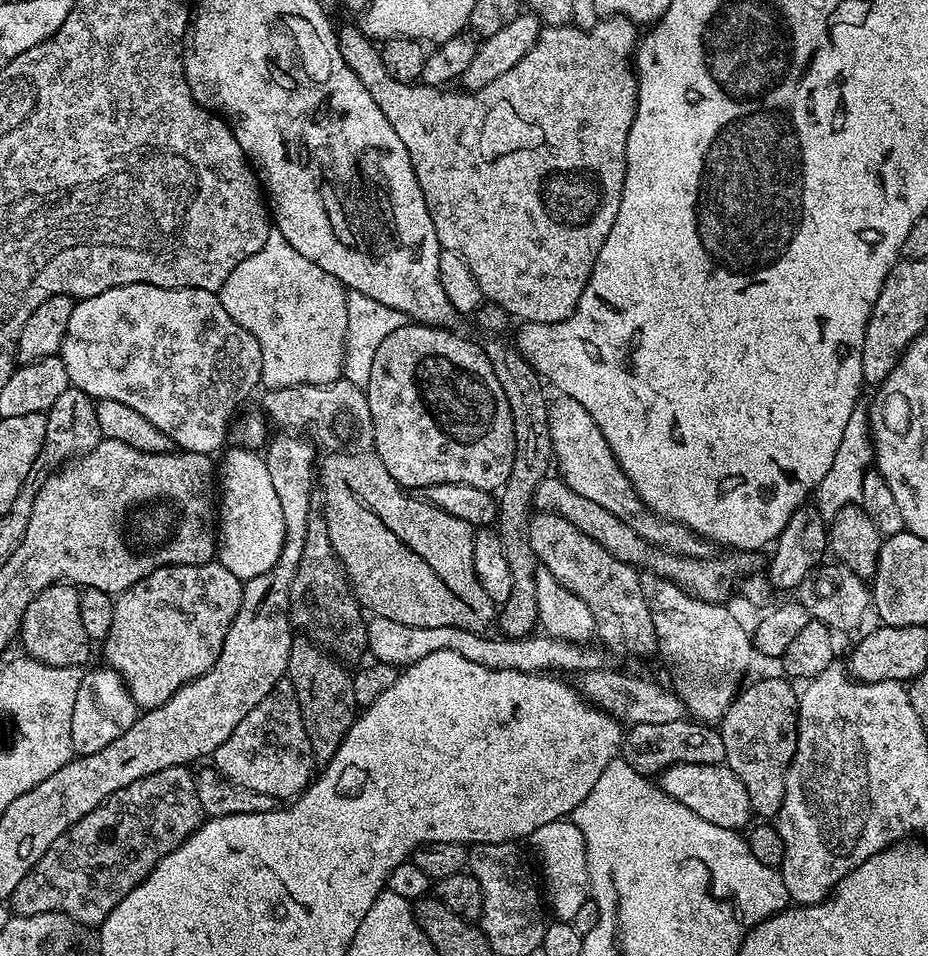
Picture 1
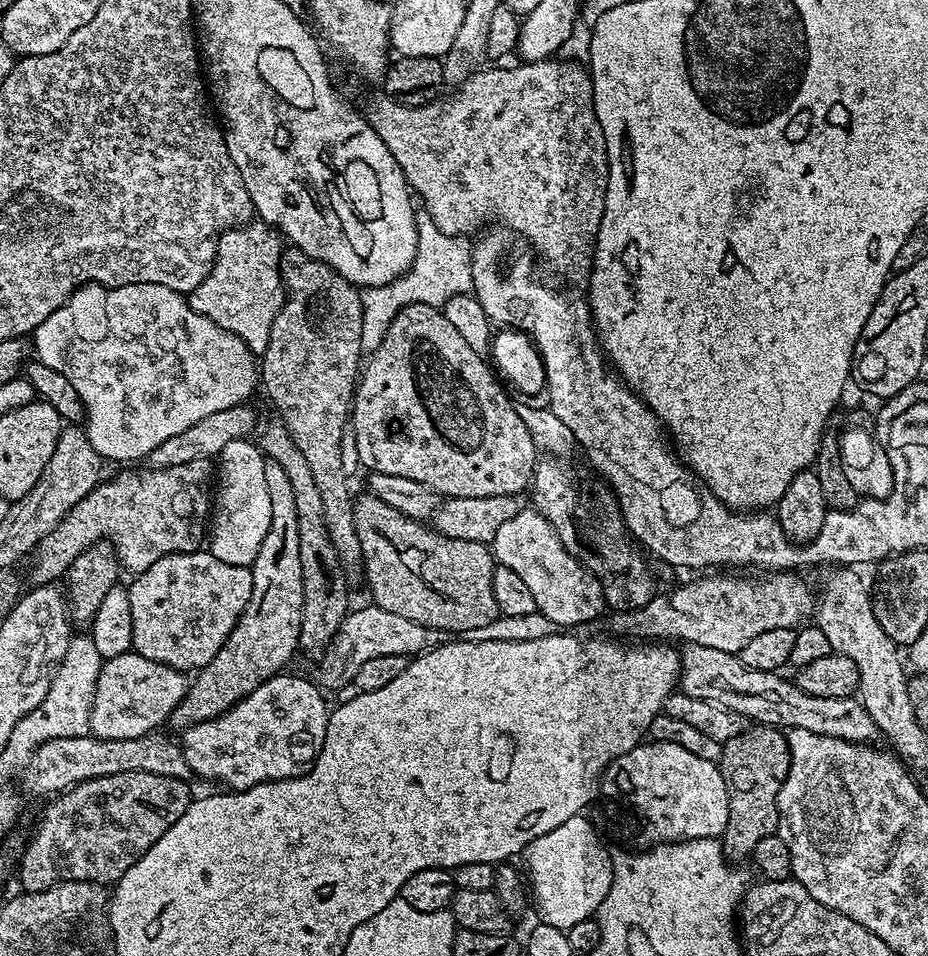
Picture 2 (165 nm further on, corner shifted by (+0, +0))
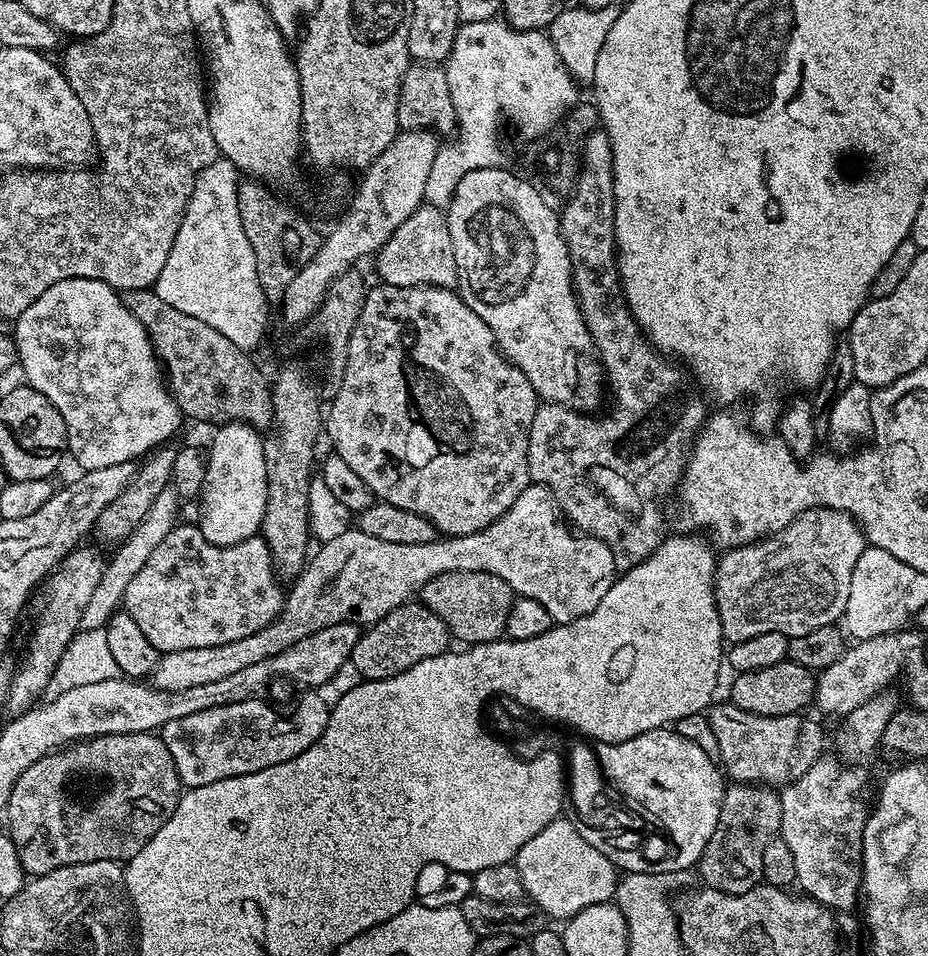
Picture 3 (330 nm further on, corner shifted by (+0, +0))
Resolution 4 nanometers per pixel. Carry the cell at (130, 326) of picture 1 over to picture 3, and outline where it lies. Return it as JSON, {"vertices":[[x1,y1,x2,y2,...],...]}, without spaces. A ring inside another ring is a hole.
{"vertices":[[66,278,61,284,56,284,42,298,30,302,26,310,14,322,14,339,19,356,19,367,24,367,24,376,27,387,38,390,51,404,58,414,66,422,66,434,68,435,68,452,76,459,77,464,83,471,101,469,105,466,120,465,122,462,136,462,148,455,149,452,165,445,180,426,182,413,171,392,168,391,163,367,156,359,156,352,152,349,152,340,148,337,148,331,130,314,130,310,124,304,121,293,111,288,106,282,94,278]]}

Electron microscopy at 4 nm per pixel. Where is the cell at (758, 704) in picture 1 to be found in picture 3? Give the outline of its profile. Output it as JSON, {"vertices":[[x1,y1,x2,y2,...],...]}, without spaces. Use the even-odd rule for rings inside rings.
{"vertices":[[732,782,725,787,718,826,702,850,698,871,707,887,731,896,746,894,762,880,762,853,766,845,780,834,782,802,775,787,763,784]]}

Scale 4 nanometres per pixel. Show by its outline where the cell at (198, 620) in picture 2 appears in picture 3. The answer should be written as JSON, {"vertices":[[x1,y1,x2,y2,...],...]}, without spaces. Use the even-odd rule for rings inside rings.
{"vertices":[[177,523,175,528,162,538,162,543,150,554,146,566,134,574,130,586,126,586,123,611,138,622,142,634,150,646,163,654,174,650,194,650,197,646,223,646,226,642,238,642,238,638,247,638,249,634,258,634,284,608,285,589,280,589,276,565,263,535,257,534,234,546,218,546,202,534,195,523]]}

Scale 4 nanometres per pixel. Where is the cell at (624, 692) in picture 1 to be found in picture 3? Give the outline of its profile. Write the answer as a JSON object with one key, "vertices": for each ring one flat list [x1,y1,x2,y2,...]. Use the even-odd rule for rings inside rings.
{"vertices":[[716,702,707,709,706,715,710,730,714,730,714,738,718,741,719,763,723,771,742,784,793,784,826,752,824,728,808,714,763,716,742,710,731,702]]}

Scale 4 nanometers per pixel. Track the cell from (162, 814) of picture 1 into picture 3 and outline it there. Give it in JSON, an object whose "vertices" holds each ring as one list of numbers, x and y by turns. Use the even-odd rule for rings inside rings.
{"vertices":[[156,732,94,736,50,752,25,770,10,794,6,832,17,848,22,868,32,878,90,862,130,862,171,821,174,810,180,807,181,795,174,758]]}

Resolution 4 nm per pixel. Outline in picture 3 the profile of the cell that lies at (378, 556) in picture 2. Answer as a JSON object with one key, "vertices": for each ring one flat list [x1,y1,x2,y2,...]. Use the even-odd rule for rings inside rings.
{"vertices":[[456,572,456,588,452,588,452,590,446,588,446,586,438,588,438,584,446,584,446,578,439,576,438,582,433,582,432,580,432,586,424,588,428,591,428,600,430,600,430,605,434,604,438,610,442,610,442,614,444,614,442,622,446,622,449,633,455,639,457,636,461,640,461,645,471,646,494,642,505,635,506,618,510,618,514,593,509,584,502,582,502,578,498,578,494,574,486,574,485,572]]}

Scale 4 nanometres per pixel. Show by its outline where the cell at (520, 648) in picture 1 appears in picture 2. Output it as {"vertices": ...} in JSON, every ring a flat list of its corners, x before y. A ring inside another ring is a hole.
{"vertices":[[689,644,682,652,682,675,678,688,688,692,690,698,702,698,706,702,726,706,726,710,734,710,760,726,781,730,801,728,810,730,812,734,853,742,872,742,877,738,876,723,859,699,814,698,814,694,806,694,791,679,783,680,782,677,775,672,750,670,750,666,742,666,739,655,710,650,710,646]]}

